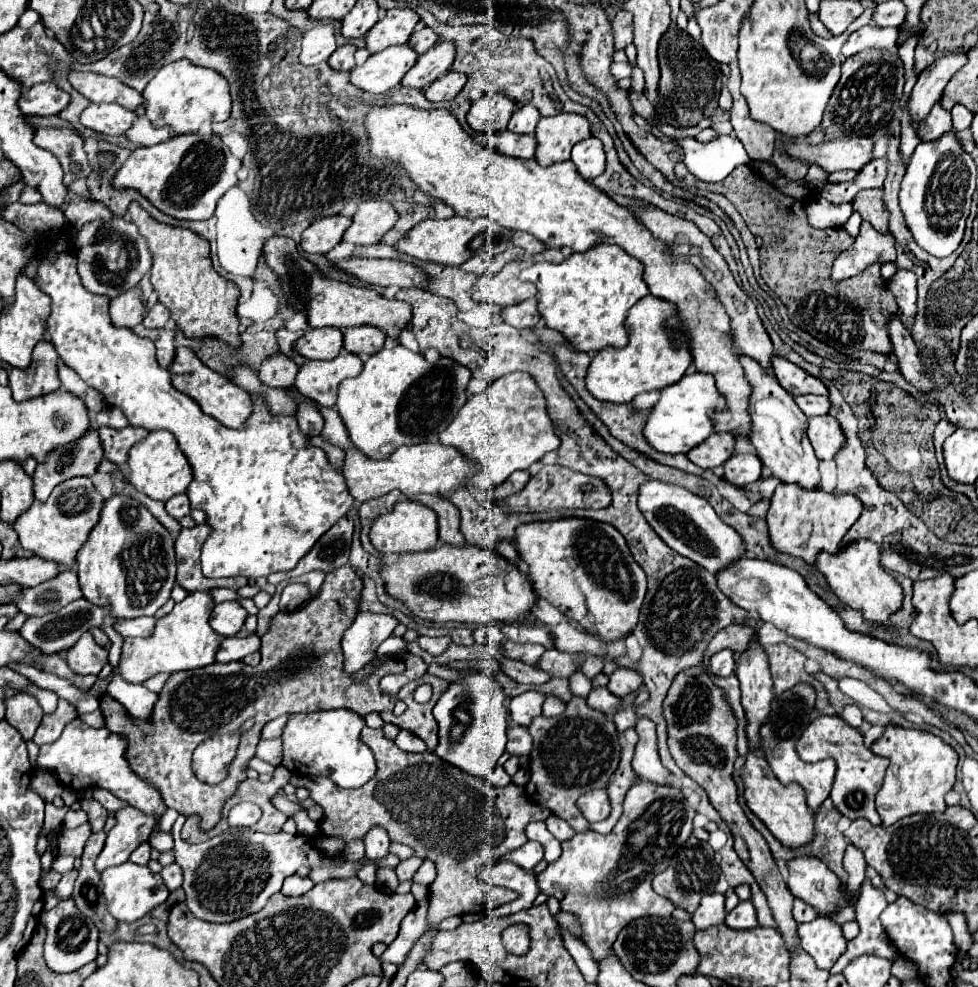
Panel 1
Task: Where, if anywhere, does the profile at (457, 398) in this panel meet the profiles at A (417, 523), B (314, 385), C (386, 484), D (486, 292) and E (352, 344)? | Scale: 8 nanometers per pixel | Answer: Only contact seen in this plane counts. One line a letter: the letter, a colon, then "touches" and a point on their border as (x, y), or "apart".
A: apart
B: touches (346, 379)
C: touches (391, 452)
D: apart
E: touches (374, 353)

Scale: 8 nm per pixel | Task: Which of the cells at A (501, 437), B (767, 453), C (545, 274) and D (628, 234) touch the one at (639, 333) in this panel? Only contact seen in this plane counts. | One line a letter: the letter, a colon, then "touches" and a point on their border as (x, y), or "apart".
A: apart
B: apart
C: touches (624, 328)
D: touches (669, 316)

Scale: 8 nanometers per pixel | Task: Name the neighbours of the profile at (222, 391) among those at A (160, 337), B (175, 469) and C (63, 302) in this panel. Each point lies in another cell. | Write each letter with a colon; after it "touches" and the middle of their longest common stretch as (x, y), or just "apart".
A: touches (172, 358)
B: apart
C: touches (209, 414)

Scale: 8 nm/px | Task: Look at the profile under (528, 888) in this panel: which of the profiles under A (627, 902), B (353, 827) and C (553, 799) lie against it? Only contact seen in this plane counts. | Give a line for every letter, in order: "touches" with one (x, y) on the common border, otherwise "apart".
A: touches (535, 883)
B: touches (497, 886)
C: apart

